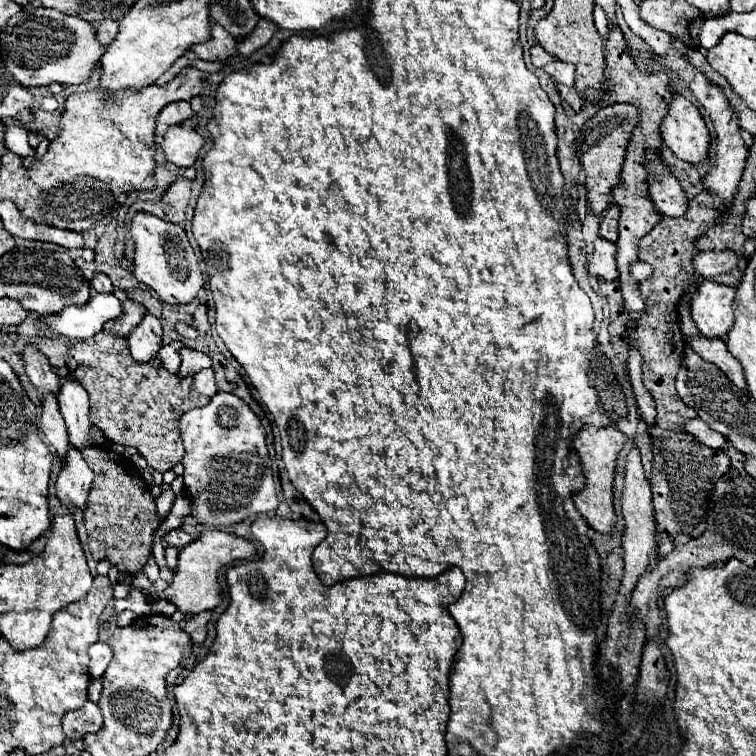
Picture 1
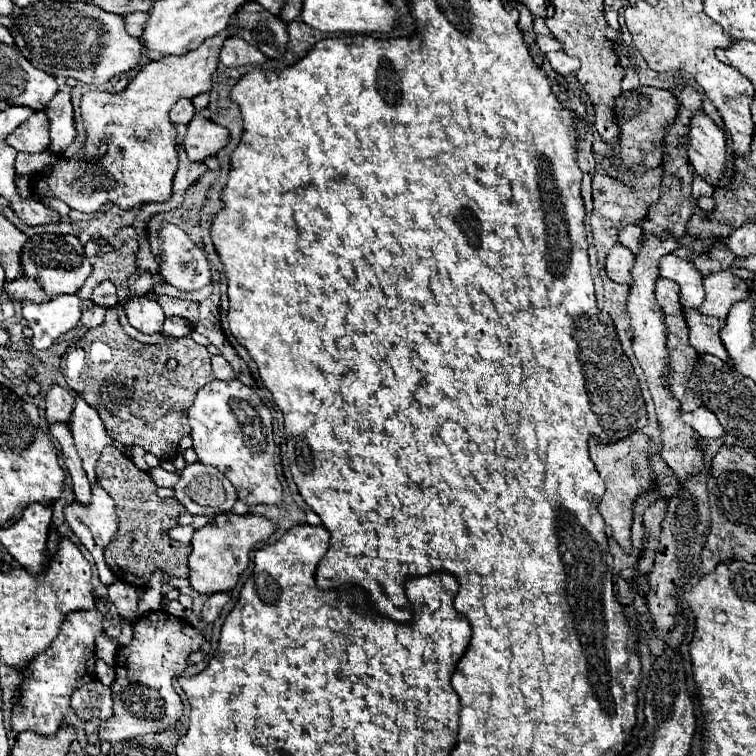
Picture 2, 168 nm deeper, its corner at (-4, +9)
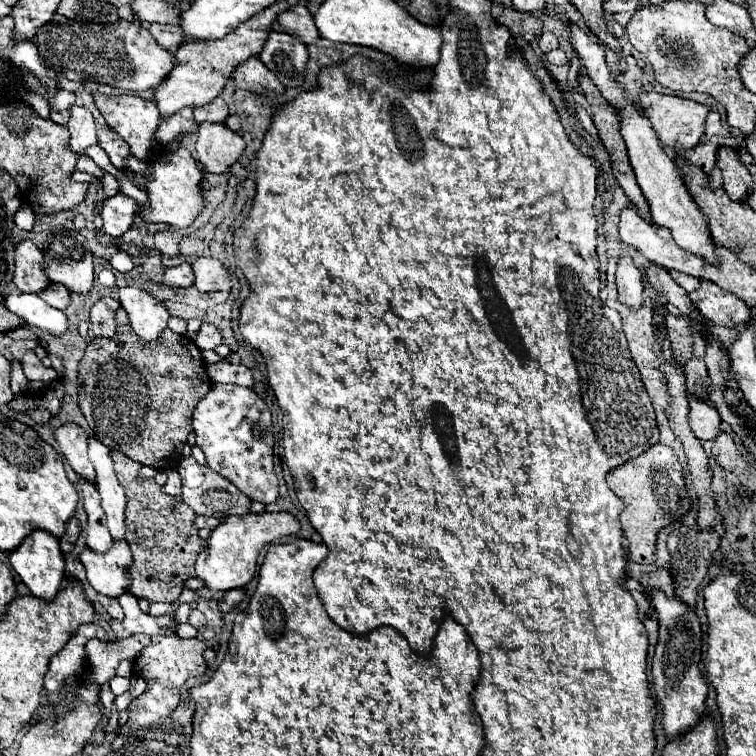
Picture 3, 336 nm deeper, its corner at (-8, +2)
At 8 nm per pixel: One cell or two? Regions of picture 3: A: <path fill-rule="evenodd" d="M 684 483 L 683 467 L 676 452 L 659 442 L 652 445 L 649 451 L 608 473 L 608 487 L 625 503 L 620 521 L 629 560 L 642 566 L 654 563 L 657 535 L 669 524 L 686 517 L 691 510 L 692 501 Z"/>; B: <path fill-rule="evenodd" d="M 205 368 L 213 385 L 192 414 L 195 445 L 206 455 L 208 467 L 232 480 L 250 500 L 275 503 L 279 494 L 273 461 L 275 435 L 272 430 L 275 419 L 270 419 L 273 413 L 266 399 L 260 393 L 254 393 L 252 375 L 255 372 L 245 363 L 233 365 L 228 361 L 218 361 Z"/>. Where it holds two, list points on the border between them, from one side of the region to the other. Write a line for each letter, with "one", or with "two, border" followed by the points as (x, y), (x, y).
A: one
B: two, border (213, 382), (238, 384), (253, 388)

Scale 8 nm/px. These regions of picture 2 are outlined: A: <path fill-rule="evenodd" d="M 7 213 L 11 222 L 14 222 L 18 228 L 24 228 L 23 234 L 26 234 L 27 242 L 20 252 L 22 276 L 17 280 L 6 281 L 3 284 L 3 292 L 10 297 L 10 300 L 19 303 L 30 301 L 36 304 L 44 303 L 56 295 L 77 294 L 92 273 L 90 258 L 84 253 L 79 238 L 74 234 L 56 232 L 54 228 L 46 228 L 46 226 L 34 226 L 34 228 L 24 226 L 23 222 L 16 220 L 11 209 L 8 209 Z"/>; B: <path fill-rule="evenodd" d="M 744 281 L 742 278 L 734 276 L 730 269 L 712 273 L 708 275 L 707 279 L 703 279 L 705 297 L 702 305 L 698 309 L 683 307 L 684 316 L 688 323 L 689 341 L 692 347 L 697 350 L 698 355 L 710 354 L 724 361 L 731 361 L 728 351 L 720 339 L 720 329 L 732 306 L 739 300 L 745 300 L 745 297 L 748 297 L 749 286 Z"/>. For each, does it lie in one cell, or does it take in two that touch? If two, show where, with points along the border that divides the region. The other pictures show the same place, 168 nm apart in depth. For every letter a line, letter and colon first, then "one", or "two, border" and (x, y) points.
A: two, border (22, 276), (34, 279), (50, 297)
B: two, border (696, 309), (705, 315), (715, 316), (722, 323)

